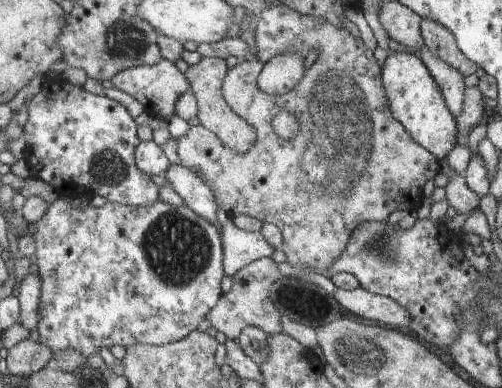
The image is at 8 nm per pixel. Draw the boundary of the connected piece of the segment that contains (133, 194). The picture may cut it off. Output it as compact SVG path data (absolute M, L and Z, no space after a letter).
M63 84L59 90L43 90L25 102L28 108L28 121L25 132L26 153L31 178L42 179L60 194L66 195L75 188L81 192L91 192L103 196L107 201L132 207L151 206L160 197L159 187L151 176L137 170L133 152L140 143L137 138L137 124L129 111L116 100L106 95L96 95L83 89L83 86Z

